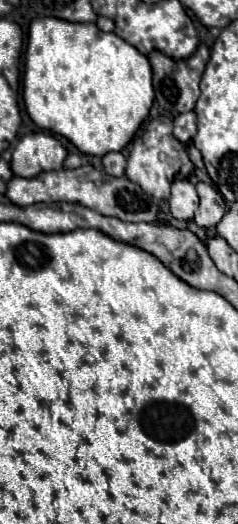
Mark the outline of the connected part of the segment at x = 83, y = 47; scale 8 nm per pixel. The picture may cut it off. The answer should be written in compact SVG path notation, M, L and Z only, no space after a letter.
M55 16L35 18L29 24L23 78L23 98L31 120L39 128L69 138L81 152L91 156L105 156L107 152L123 150L149 116L155 99L151 64L145 54L129 46L131 44L121 40L115 32L101 32L95 24L69 22Z

